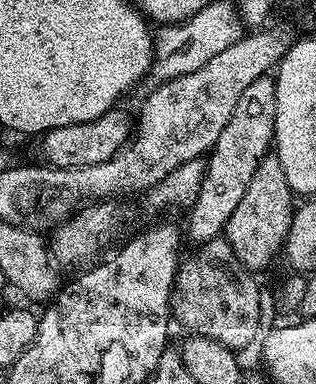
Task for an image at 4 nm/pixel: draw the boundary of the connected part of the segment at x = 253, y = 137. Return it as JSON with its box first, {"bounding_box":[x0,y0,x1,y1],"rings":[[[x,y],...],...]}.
{"bounding_box":[185,76,277,244],"rings":[[[264,76],[253,80],[253,84],[245,88],[241,100],[237,100],[237,108],[233,108],[229,124],[221,128],[221,136],[217,136],[215,149],[210,151],[205,162],[201,192],[197,192],[197,200],[186,211],[185,234],[186,237],[188,234],[195,244],[218,238],[226,231],[229,216],[233,216],[237,204],[241,204],[241,196],[245,196],[245,188],[249,188],[249,180],[253,180],[257,164],[261,164],[263,157],[272,149],[276,116],[277,88],[274,77]]]}

